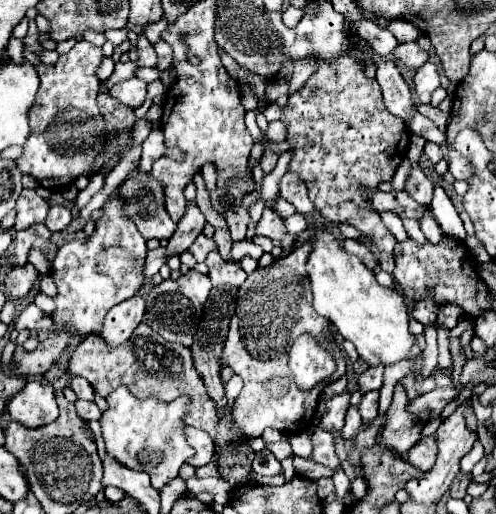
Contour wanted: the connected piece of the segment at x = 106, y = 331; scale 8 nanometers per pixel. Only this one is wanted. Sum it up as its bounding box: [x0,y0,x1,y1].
[102,296,146,346]

